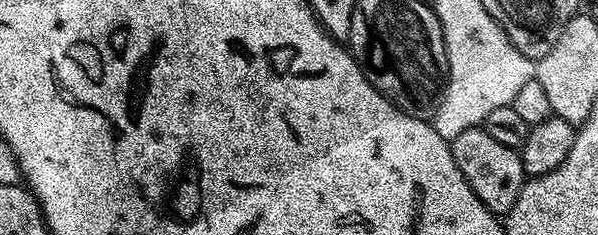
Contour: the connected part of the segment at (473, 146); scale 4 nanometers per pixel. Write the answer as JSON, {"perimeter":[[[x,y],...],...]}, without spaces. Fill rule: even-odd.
{"perimeter":[[[484,126],[472,127],[459,133],[459,137],[455,137],[451,141],[451,146],[455,165],[459,165],[463,177],[471,185],[475,197],[479,197],[479,201],[483,201],[483,205],[487,205],[487,209],[492,215],[503,217],[507,214],[511,205],[515,205],[515,201],[527,181],[520,154],[514,148],[495,141],[495,137],[491,137],[491,133],[487,133]]]}

